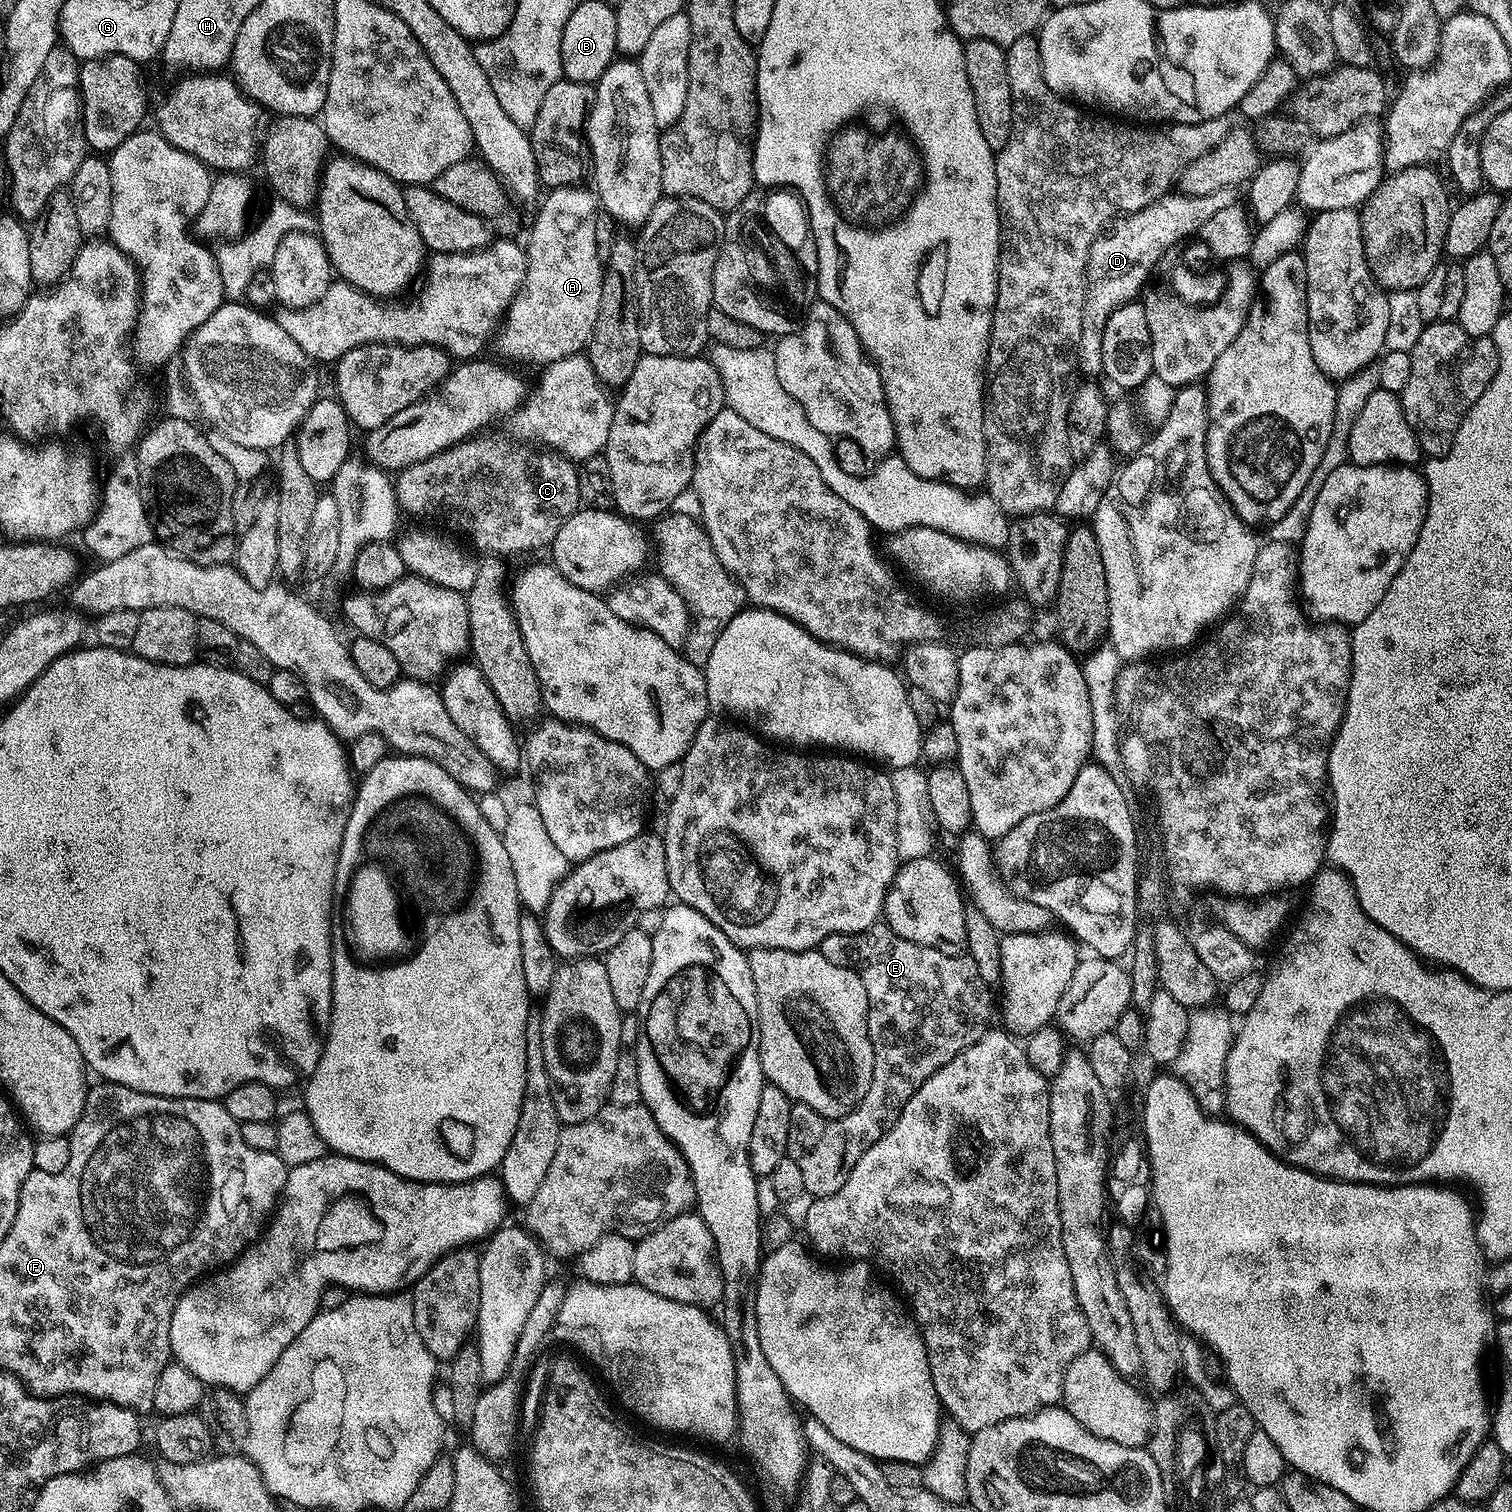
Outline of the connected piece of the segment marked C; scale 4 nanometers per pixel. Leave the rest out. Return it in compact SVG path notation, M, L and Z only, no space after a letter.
M477 434L464 440L461 444L456 444L444 452L434 454L426 462L418 462L409 468L401 468L395 473L394 483L396 485L396 502L400 505L401 513L405 517L413 516L416 520L429 520L437 529L445 533L457 532L460 536L465 536L474 547L480 552L485 552L488 558L509 558L508 556L520 556L523 552L536 552L539 548L547 549L558 538L558 530L562 530L562 524L566 518L570 518L582 507L582 497L580 495L580 474L577 465L568 457L563 456L547 446L537 446L535 443L523 444L520 440L511 440L508 436L488 436L489 434Z

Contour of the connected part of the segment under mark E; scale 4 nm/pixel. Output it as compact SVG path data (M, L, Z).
M887 922L874 923L861 932L830 934L830 938L822 938L818 951L826 962L860 973L866 986L874 1074L866 1098L845 1116L826 1118L810 1106L793 1103L788 1157L798 1166L804 1191L812 1198L834 1194L858 1158L894 1126L922 1082L942 1070L950 1058L962 1054L966 1046L974 1046L993 1023L993 989L982 982L978 966L967 954L951 956L918 946L918 942L894 934Z

